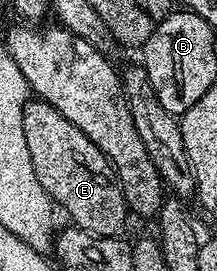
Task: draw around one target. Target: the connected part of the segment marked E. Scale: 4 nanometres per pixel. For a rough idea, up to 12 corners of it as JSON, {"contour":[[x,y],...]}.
{"contour":[[38,98],[23,111],[37,182],[92,237],[129,209],[115,165]]}

